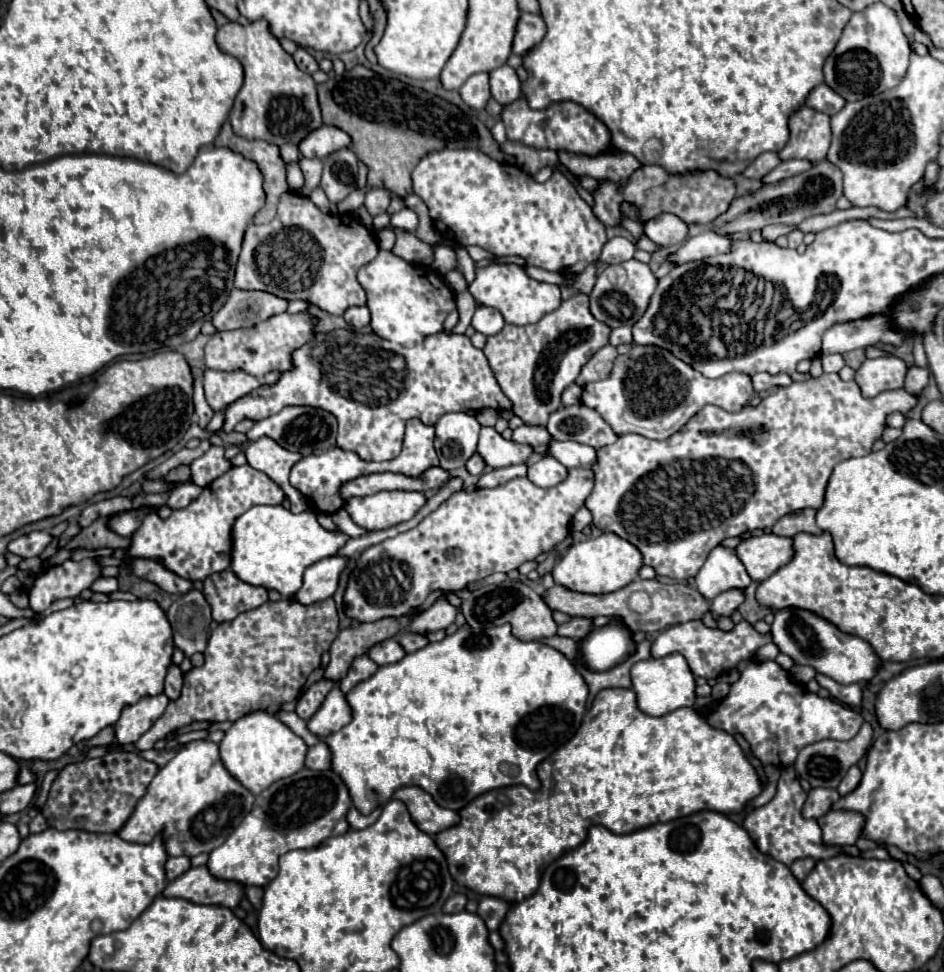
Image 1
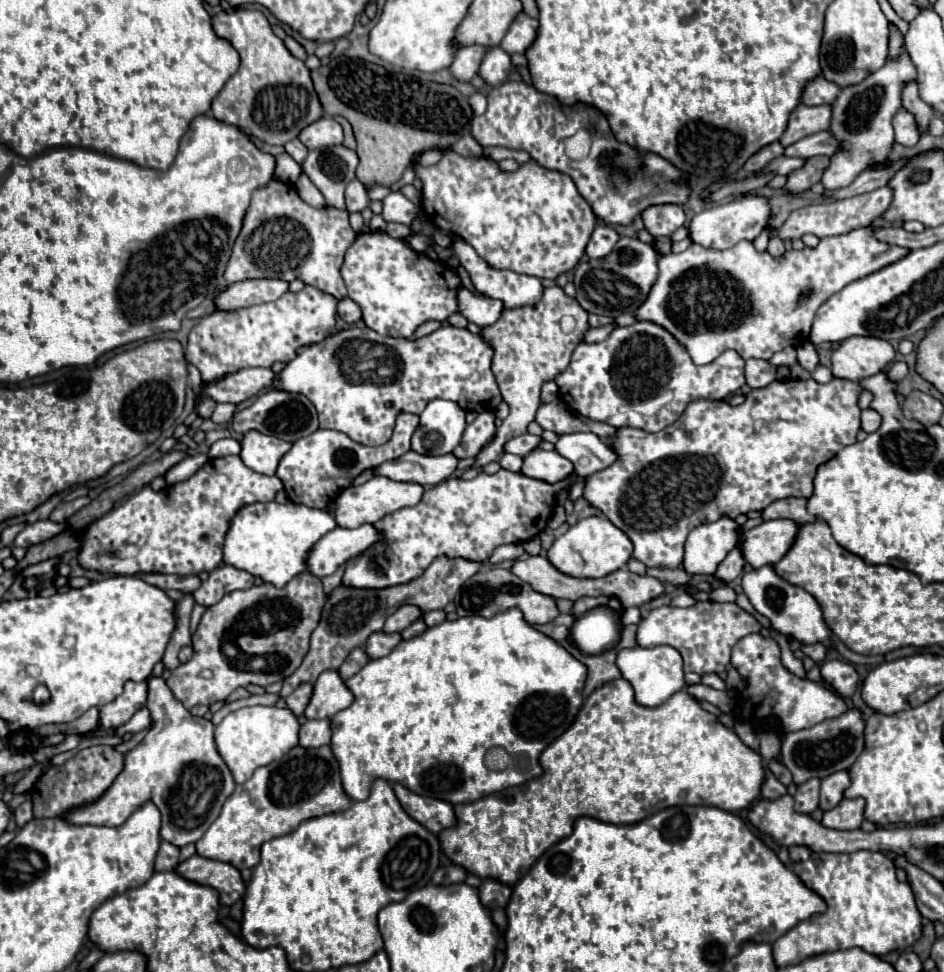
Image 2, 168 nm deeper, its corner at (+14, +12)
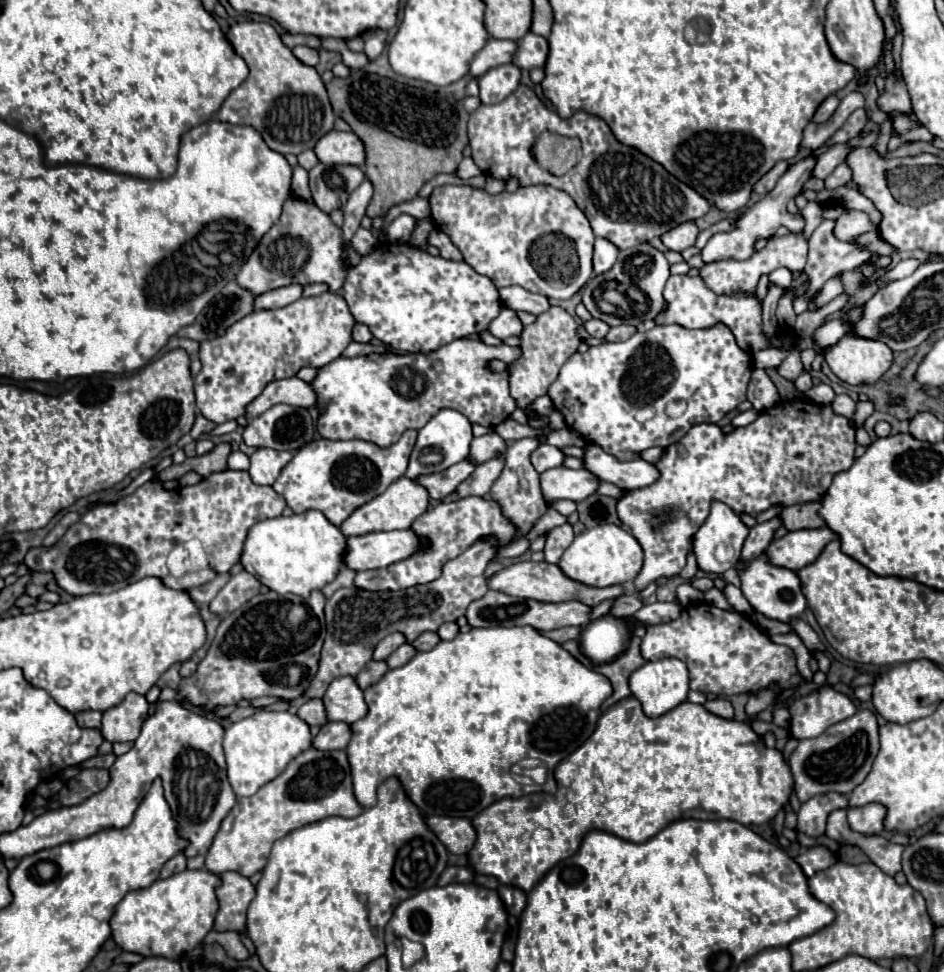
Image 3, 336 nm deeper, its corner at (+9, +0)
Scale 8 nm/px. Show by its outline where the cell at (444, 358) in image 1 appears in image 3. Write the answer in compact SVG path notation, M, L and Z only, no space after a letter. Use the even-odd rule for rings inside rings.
M460 338L460 340L454 340L454 342L450 342L450 344L446 344L446 346L438 348L438 350L434 350L434 352L430 352L430 354L376 354L376 352L372 352L372 354L366 354L366 356L354 356L354 358L340 356L340 358L336 358L334 362L330 362L330 364L318 368L316 378L310 382L310 386L314 386L314 394L318 394L318 402L316 402L316 406L318 406L318 410L320 410L318 432L320 432L322 438L328 438L328 440L366 440L366 442L374 442L376 446L386 448L386 446L392 446L392 444L404 434L404 430L408 430L408 428L420 430L422 426L426 426L426 422L428 422L438 410L442 410L442 408L452 408L452 410L462 412L472 424L478 422L478 424L482 424L482 426L494 428L494 426L498 426L500 422L504 422L504 420L516 410L516 402L514 402L514 398L508 394L508 372L492 372L492 370L488 370L488 364L490 364L492 360L502 360L502 362L510 364L510 362L514 362L518 356L520 356L520 348L510 348L510 346L506 346L506 344L488 346L488 344L484 344L482 340L478 340L478 338Z

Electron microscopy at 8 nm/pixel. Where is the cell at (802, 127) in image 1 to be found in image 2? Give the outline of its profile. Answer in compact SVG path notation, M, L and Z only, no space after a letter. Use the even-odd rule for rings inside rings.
M799 104L791 118L789 118L789 126L787 130L783 132L781 136L781 144L783 146L789 146L805 136L811 136L811 134L817 134L821 130L827 130L831 124L831 106L825 104L825 106L805 106L805 104Z

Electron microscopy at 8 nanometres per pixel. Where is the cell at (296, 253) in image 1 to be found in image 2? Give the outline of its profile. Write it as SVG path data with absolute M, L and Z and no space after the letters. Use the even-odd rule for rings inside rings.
M271 180L269 186L253 194L243 230L237 236L225 270L225 280L233 284L251 278L277 278L287 282L299 278L341 300L347 296L347 288L339 270L353 242L355 232L349 226L349 214L345 210L329 206L313 208L299 198L291 184Z

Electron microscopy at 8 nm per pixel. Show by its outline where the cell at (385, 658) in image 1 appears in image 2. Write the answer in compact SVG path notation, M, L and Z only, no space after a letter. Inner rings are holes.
M377 632L369 636L369 642L365 644L365 652L371 658L383 658L387 656L399 642L401 642L401 634L385 634L385 632Z

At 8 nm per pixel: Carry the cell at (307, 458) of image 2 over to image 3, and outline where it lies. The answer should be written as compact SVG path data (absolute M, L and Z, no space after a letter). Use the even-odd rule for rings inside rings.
M406 430L402 438L388 448L378 448L376 444L364 440L334 442L320 438L294 454L272 488L296 514L316 508L334 526L340 526L358 506L382 494L394 480L404 476L410 452L416 444L416 434L416 430Z

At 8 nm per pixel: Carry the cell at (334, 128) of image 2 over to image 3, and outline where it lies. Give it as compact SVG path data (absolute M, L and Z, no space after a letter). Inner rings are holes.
M330 130L316 142L314 152L322 164L364 166L364 144L354 132Z

